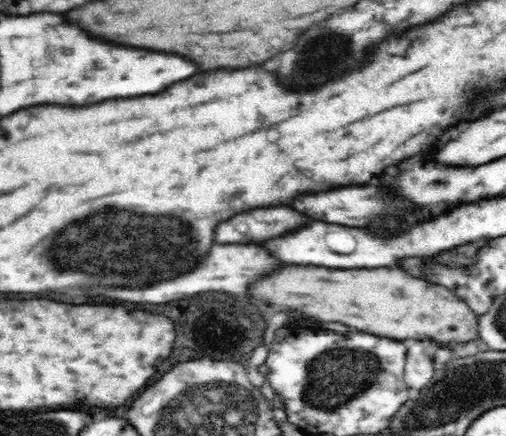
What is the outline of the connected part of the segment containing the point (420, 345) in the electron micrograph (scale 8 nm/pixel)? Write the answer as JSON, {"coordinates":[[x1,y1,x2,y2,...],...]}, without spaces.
{"coordinates":[[404,339,401,343,406,347,404,382,408,388,422,390,431,381,436,371,433,359,426,353,424,341]]}

